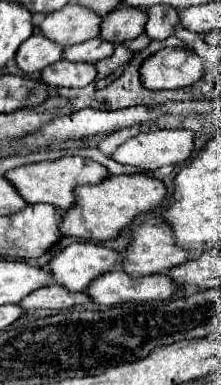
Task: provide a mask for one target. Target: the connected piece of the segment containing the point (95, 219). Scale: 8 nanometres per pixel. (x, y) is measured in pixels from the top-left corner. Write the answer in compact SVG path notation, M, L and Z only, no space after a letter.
M109 175L97 185L79 185L75 187L75 203L65 211L59 231L65 237L75 237L79 241L107 241L119 235L139 213L151 211L161 205L165 197L165 187L161 181L145 175Z

